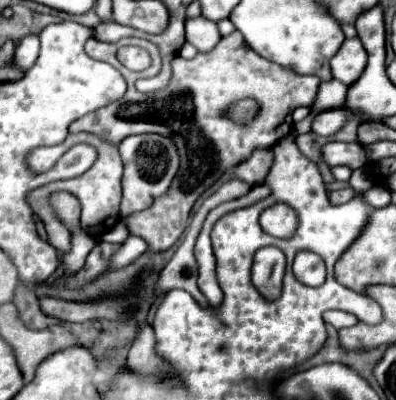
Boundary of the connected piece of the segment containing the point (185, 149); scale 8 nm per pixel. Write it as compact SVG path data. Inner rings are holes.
M233 31L231 35L223 37L209 53L199 53L189 61L183 57L175 57L173 79L169 87L165 87L155 95L143 95L135 89L135 81L139 77L149 77L151 73L157 75L161 71L161 55L155 43L135 37L121 39L117 43L103 43L93 37L87 41L85 49L89 57L113 63L113 67L119 69L125 79L129 79L129 89L125 93L125 99L113 101L111 105L101 107L99 111L87 113L85 117L73 121L69 131L95 133L97 137L113 145L119 145L129 135L159 131L161 135L173 137L179 149L181 169L173 179L169 191L161 199L156 199L149 209L133 213L124 219L130 235L143 238L153 251L165 251L177 243L177 239L187 227L193 203L207 187L211 187L219 179L217 175L219 167L221 173L225 173L227 169L247 159L253 149L273 147L273 143L281 139L281 131L283 137L287 135L287 127L283 127L287 117L301 105L311 107L313 97L317 95L317 87L321 83L321 79L315 79L315 75L297 75L291 69L283 69L281 65L263 59L245 43L239 31ZM123 45L137 45L147 49L153 59L151 67L139 73L125 69L115 57L117 49ZM247 97L253 97L255 101L261 103L261 109L251 125L237 125L231 119L223 117L223 109L229 103Z

